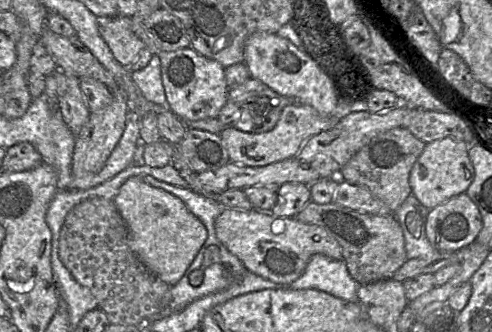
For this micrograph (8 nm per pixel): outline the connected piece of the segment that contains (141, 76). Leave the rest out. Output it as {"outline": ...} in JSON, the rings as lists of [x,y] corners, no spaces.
{"outline":[[[152,54],[149,64],[140,71],[131,72],[130,76],[147,101],[168,106],[158,56]]]}

